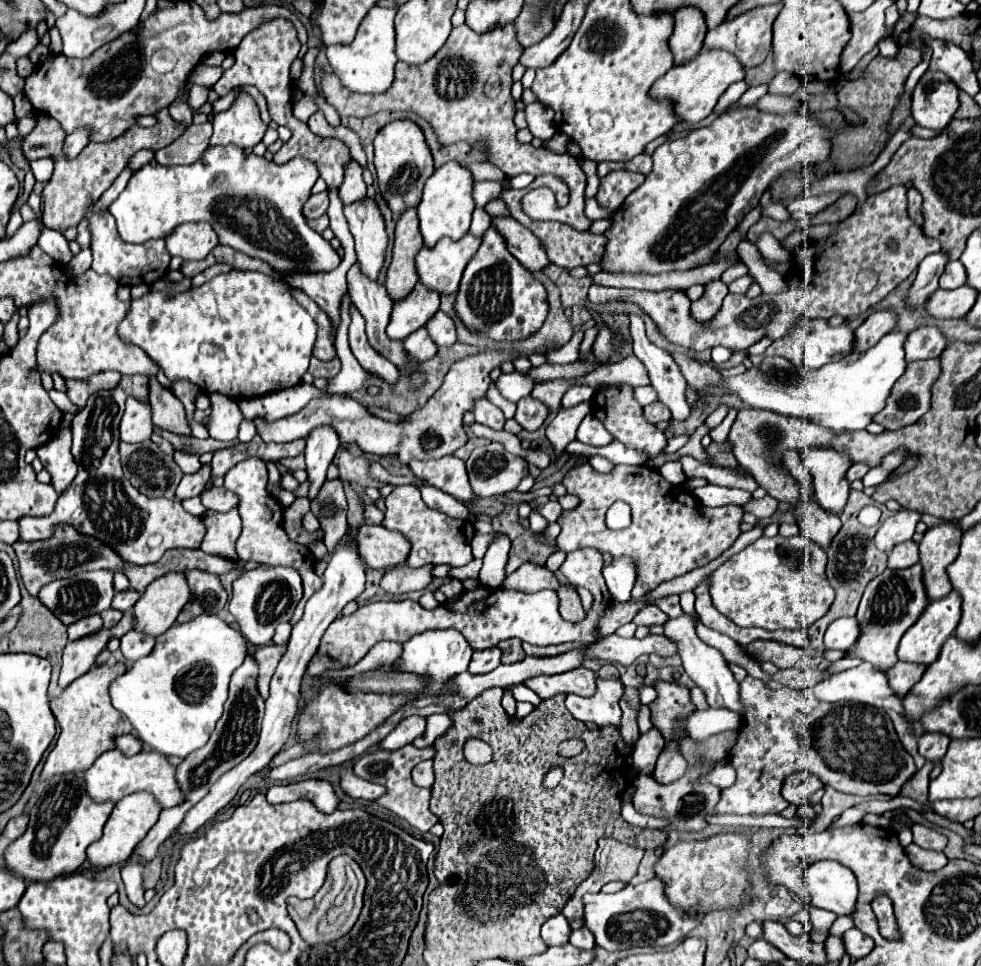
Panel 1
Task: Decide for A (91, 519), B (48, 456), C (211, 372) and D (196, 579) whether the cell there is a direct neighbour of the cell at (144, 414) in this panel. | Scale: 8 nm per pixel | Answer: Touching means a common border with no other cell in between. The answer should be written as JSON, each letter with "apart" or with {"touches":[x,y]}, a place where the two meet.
{"A":{"touches":[124,410]},"B":"apart","C":"apart","D":"apart"}

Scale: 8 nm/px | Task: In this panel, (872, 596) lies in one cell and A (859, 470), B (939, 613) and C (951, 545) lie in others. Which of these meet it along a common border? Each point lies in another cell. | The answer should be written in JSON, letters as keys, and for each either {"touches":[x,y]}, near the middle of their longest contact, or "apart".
{"A":"apart","B":{"touches":[907,629]},"C":{"touches":[924,582]}}

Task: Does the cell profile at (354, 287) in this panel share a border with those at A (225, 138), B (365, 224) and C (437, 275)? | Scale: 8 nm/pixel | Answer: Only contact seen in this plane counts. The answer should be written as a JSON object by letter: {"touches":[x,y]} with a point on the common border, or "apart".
{"A":"apart","B":{"touches":[363,274]},"C":"apart"}

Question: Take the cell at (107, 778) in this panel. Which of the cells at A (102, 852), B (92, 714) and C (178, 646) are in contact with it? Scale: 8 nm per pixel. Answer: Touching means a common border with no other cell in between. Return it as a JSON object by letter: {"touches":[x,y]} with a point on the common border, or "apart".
{"A":{"touches":[141,791]},"B":{"touches":[96,758]},"C":{"touches":[157,751]}}

